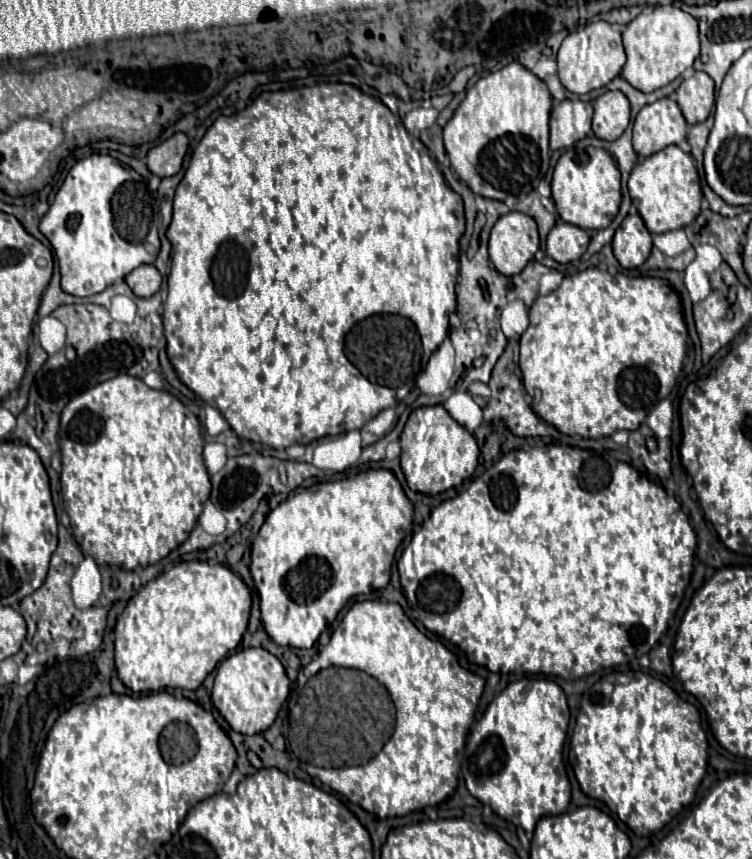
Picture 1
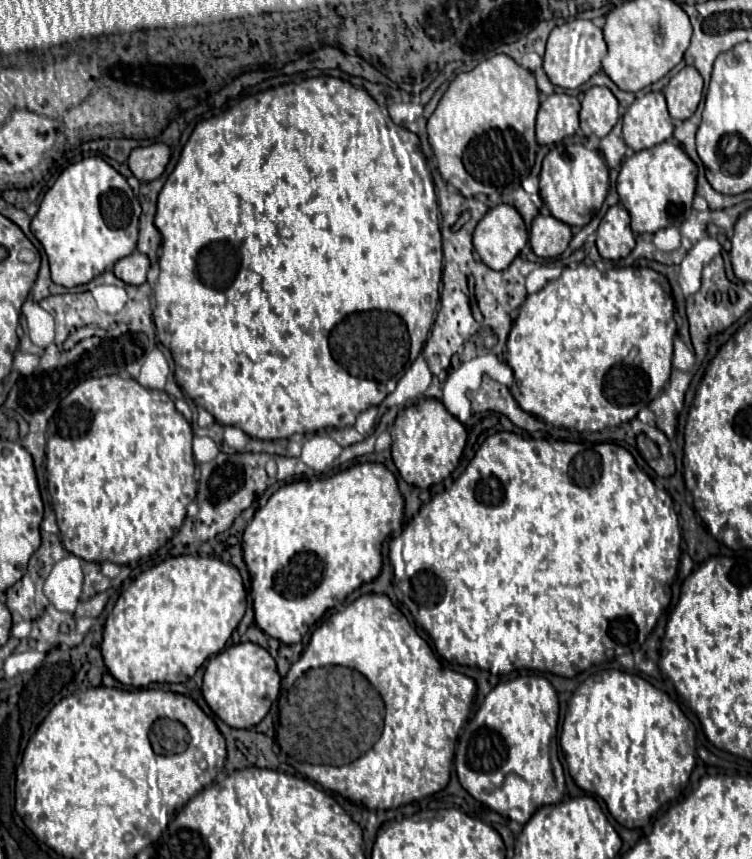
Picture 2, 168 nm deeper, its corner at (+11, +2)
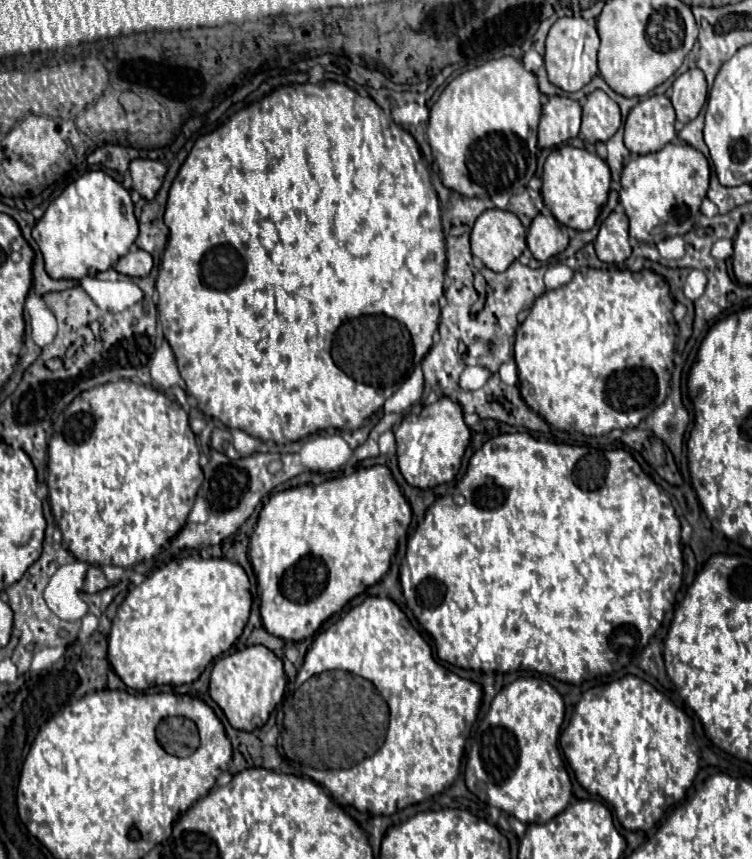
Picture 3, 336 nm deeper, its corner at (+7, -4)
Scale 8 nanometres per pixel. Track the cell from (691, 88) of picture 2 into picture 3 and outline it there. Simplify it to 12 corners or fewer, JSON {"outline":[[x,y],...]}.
{"outline":[[703,71],[681,73],[669,99],[679,123],[693,121],[707,101]]}

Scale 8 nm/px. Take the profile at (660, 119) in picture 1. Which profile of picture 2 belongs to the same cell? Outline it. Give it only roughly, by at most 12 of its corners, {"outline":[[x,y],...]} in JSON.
{"outline":[[661,91],[635,99],[623,117],[633,151],[673,137]]}

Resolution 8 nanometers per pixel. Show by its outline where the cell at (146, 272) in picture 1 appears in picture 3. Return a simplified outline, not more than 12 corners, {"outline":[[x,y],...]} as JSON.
{"outline":[[133,249],[117,261],[115,269],[127,277],[147,277],[153,257]]}

